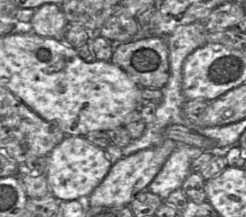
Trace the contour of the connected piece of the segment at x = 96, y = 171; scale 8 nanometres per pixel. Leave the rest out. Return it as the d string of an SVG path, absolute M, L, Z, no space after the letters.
M67 135L47 156L46 178L51 194L58 201L87 198L108 174L112 163L104 149L89 142L85 136Z

